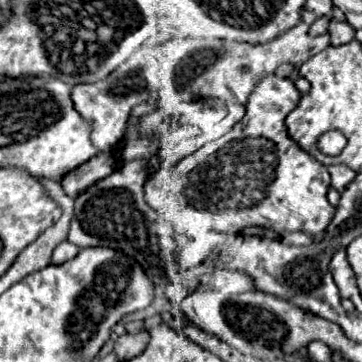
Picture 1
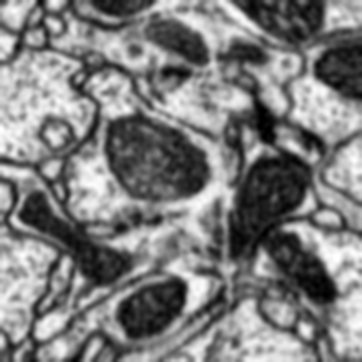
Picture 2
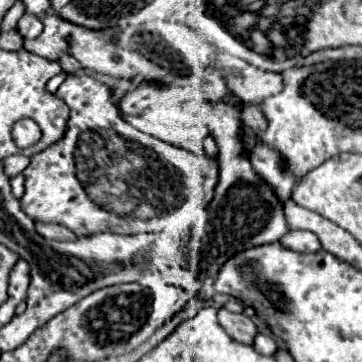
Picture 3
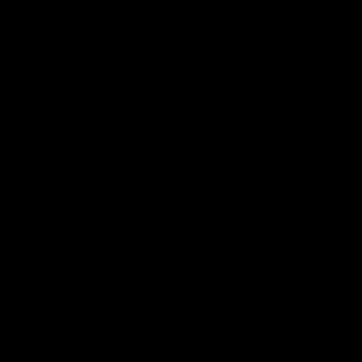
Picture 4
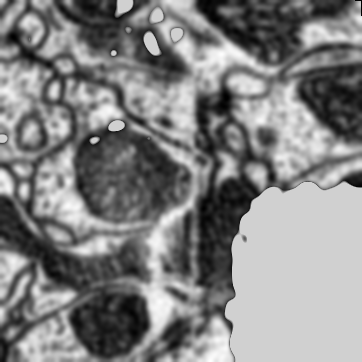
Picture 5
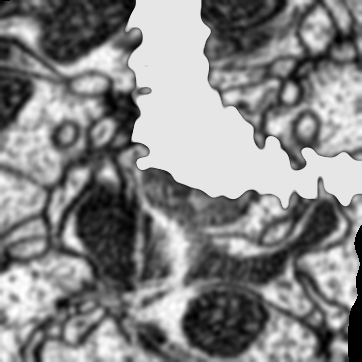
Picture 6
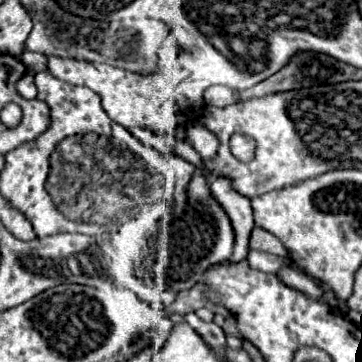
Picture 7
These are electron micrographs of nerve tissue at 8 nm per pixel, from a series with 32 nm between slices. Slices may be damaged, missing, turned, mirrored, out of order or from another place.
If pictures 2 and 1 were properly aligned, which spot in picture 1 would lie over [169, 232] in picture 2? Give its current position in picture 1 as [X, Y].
[230, 249]

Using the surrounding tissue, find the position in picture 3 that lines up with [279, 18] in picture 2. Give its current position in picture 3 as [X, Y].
[264, 37]

